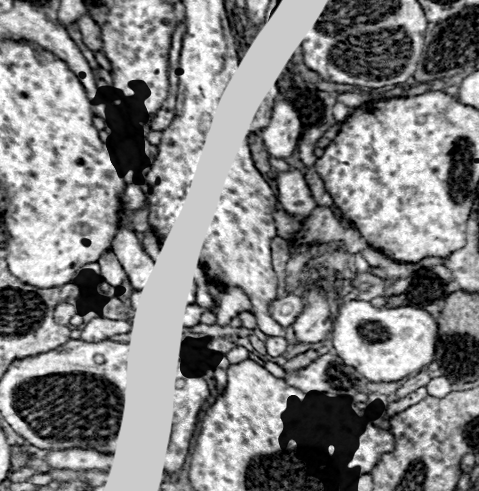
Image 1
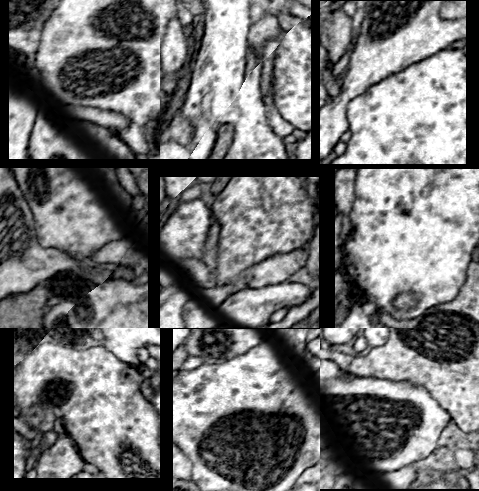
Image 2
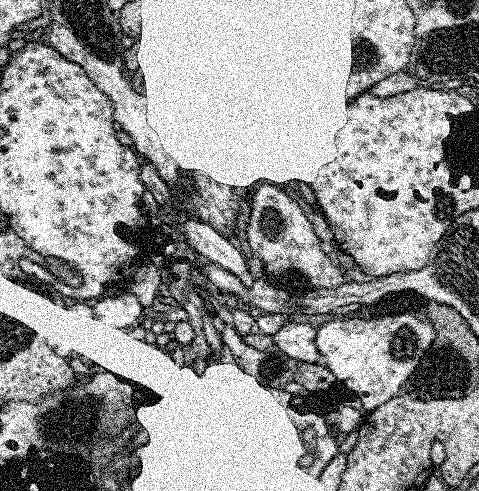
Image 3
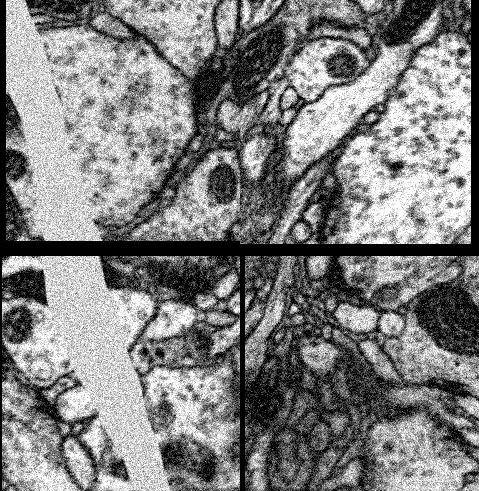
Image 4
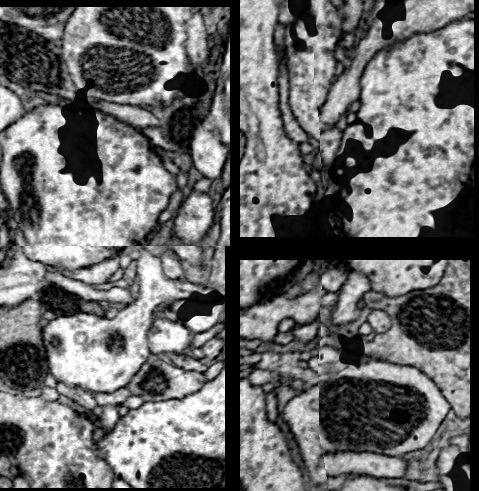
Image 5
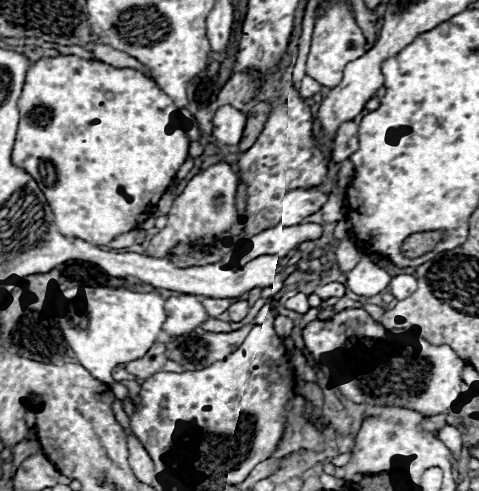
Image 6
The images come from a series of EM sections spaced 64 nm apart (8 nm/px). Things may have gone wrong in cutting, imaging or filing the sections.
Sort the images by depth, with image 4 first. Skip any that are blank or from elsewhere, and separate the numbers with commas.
4, 3, 6, 2, 5, 1

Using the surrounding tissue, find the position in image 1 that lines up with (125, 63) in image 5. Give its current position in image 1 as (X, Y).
(363, 47)

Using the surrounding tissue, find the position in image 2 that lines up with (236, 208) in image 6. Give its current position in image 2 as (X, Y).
(213, 247)

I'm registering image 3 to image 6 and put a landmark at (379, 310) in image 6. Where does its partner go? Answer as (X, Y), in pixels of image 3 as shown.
(81, 365)

